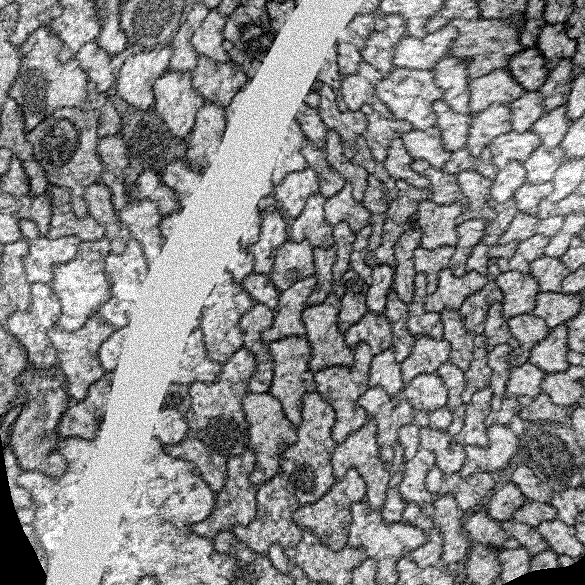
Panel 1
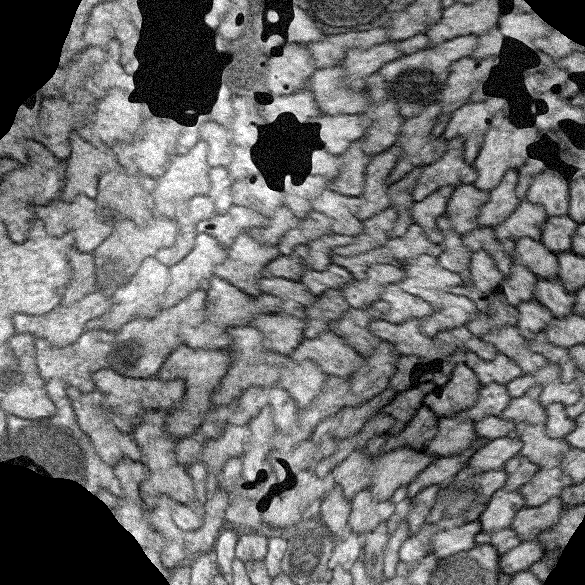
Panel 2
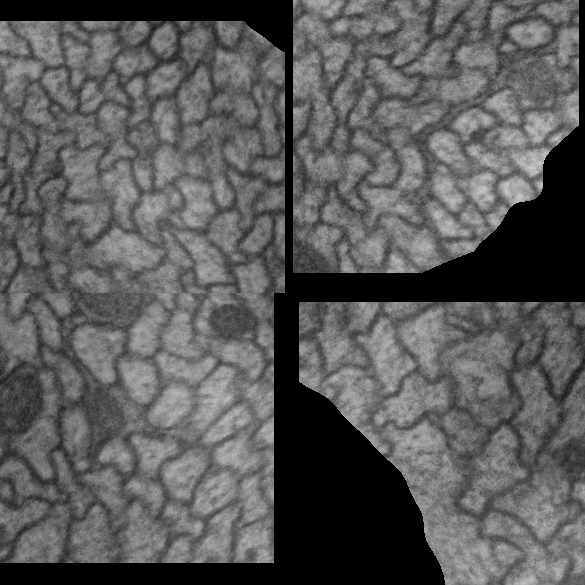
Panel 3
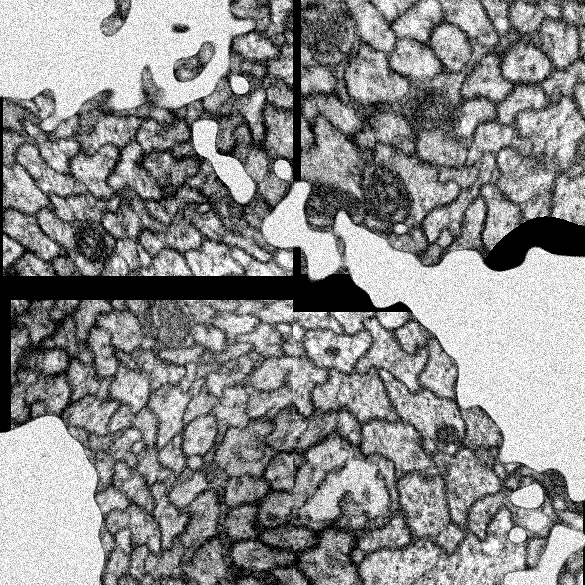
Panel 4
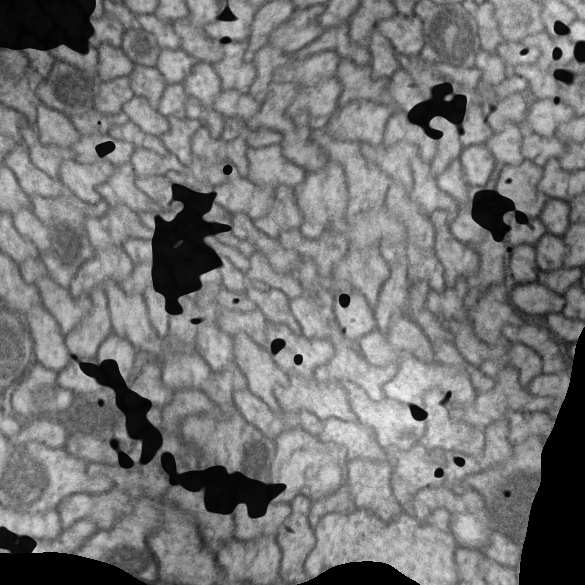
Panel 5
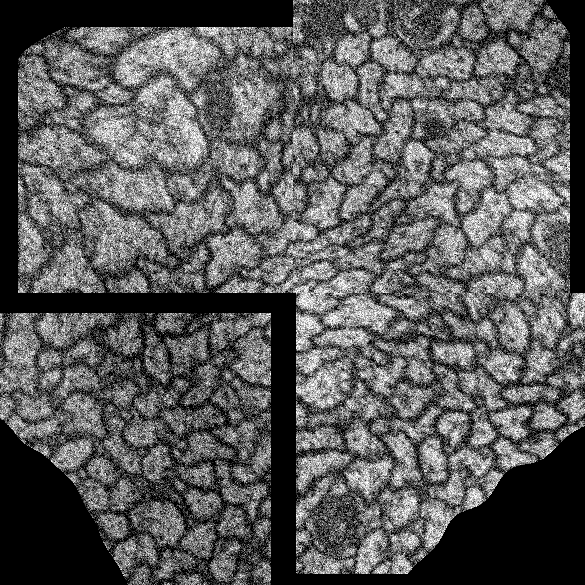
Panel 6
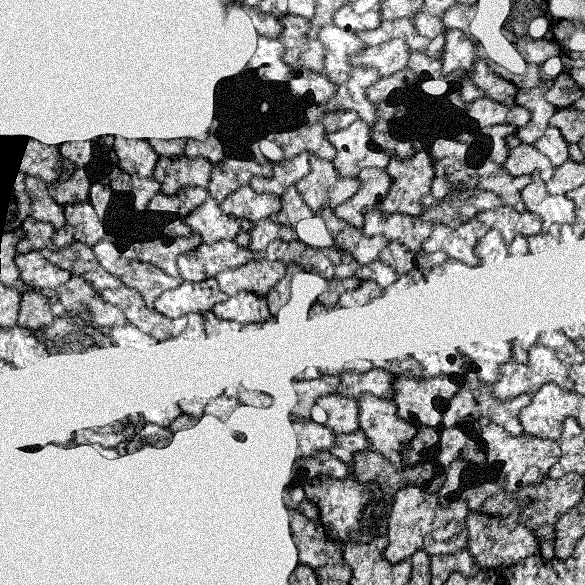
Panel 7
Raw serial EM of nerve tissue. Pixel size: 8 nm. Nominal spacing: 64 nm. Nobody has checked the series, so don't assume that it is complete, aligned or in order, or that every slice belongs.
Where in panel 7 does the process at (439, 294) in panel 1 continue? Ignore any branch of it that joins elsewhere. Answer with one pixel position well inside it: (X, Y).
(409, 195)

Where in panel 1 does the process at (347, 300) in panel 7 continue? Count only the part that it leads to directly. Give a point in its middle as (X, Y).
(353, 308)

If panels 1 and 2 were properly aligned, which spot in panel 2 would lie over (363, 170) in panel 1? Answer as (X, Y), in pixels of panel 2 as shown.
(392, 197)

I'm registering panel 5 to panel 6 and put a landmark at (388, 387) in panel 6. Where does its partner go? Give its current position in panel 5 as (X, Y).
(325, 89)

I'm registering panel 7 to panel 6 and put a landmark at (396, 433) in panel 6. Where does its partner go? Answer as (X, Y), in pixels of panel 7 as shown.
(423, 35)

